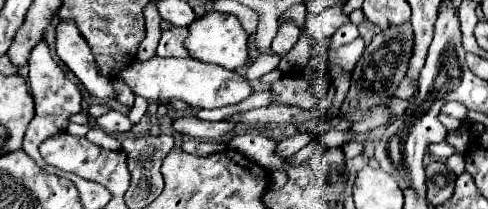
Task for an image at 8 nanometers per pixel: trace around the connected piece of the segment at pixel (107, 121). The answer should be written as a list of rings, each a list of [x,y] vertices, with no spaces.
[[[110,110],[110,112],[102,114],[100,118],[96,118],[96,126],[100,130],[104,130],[104,132],[110,132],[110,134],[114,134],[114,132],[128,132],[130,130],[130,120],[128,120],[128,116]]]

